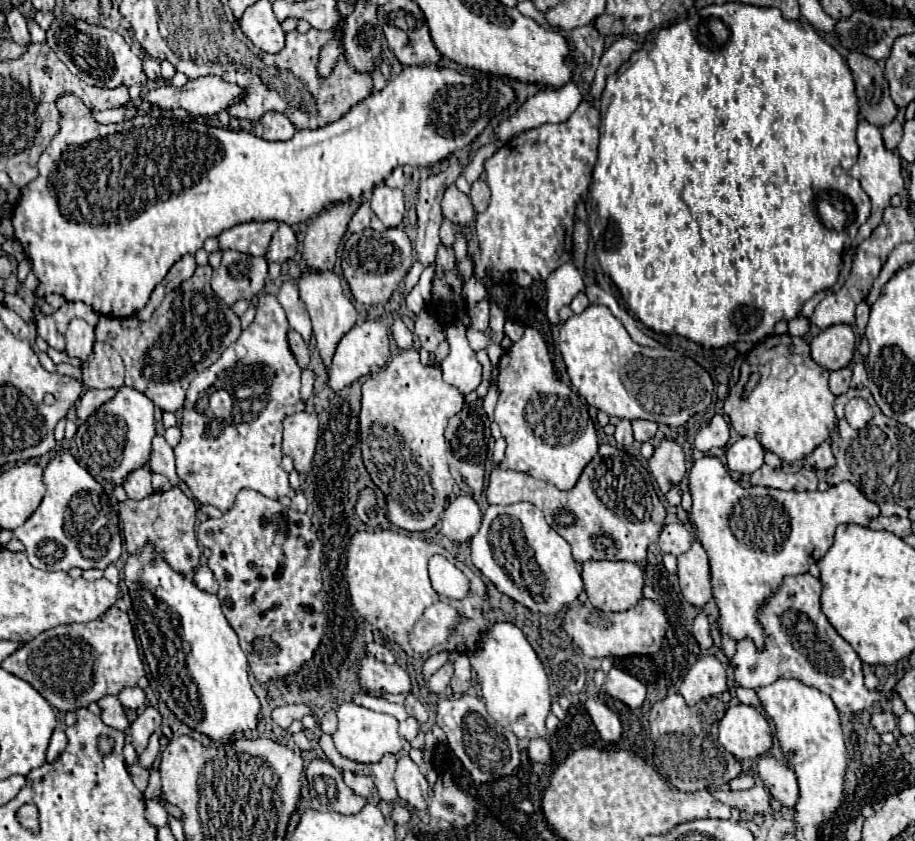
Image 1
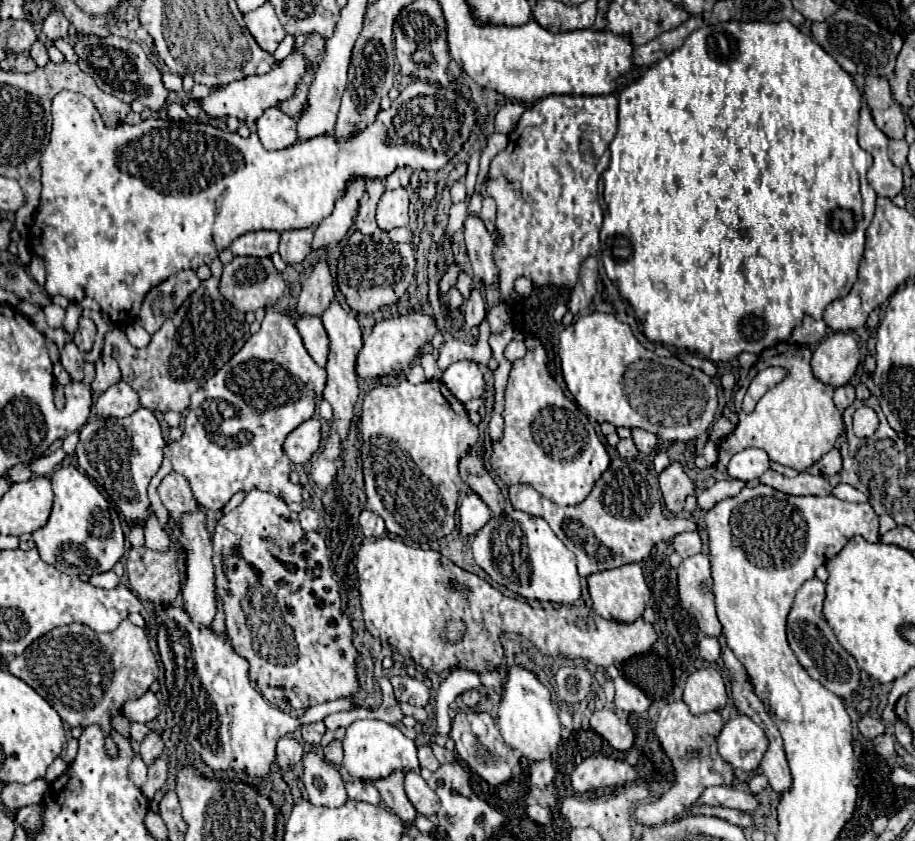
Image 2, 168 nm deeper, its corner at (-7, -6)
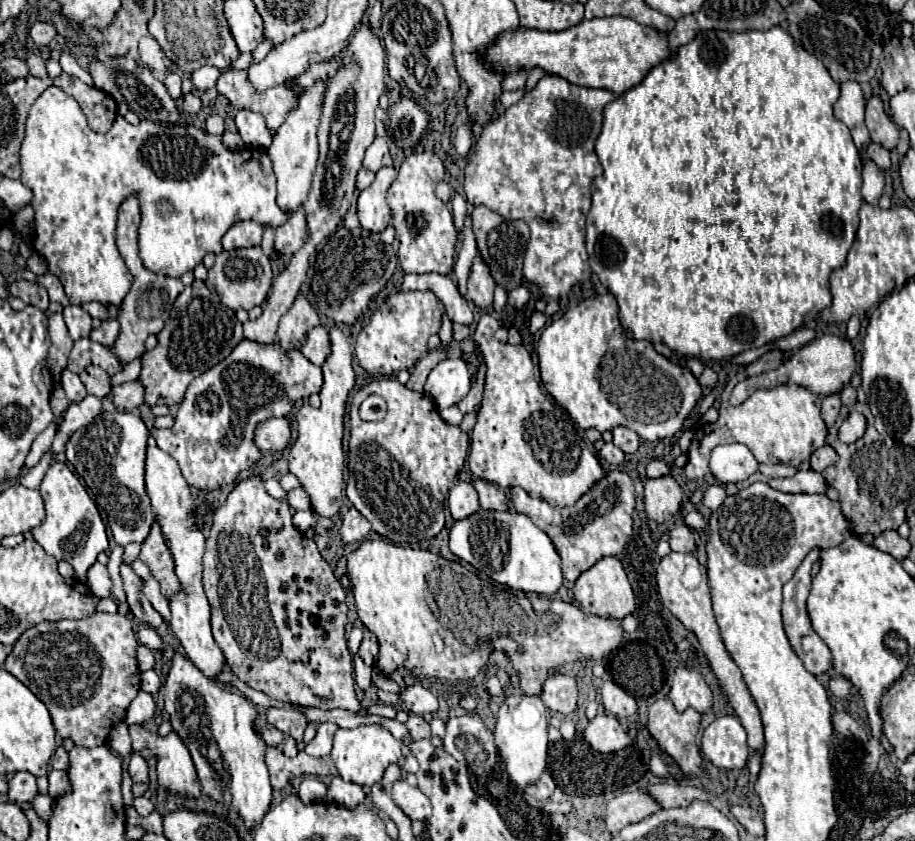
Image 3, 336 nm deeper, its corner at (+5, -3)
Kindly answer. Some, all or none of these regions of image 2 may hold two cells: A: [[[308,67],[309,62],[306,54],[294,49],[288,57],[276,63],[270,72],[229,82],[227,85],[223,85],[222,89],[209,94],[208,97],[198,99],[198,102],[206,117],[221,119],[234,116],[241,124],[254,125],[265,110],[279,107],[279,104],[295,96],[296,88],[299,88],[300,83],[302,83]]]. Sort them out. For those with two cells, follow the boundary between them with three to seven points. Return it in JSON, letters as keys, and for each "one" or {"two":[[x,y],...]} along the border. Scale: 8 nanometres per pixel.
{"A":"one"}

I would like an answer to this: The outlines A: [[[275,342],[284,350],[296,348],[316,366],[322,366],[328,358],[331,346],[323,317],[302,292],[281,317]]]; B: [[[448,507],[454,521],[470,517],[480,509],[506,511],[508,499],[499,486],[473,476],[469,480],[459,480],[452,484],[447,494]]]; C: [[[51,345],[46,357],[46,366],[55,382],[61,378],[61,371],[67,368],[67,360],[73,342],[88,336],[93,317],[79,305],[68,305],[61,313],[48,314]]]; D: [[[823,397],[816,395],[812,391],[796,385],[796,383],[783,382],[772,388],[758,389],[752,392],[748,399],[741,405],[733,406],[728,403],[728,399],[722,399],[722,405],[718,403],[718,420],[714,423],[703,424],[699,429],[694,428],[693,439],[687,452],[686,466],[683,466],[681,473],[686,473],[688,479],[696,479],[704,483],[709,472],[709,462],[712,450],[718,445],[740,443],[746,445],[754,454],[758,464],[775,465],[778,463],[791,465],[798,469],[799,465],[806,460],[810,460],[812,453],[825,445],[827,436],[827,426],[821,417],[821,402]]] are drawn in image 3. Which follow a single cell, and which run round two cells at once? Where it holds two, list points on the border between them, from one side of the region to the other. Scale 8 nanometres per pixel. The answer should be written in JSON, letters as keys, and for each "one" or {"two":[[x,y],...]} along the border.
{"A":{"two":[[322,323],[314,325],[305,334],[299,349]]},"B":{"two":[[470,481],[477,495],[481,508]]},"C":{"two":[[63,312],[63,321],[72,342]]},"D":"one"}

